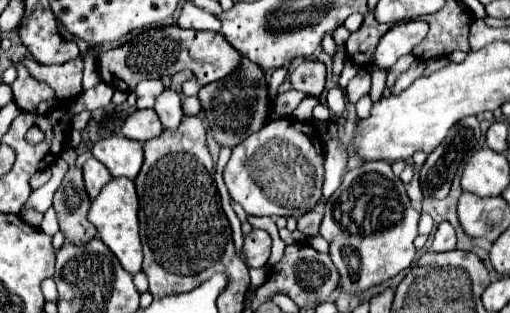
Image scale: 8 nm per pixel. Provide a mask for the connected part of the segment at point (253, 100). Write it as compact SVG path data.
M243 58L241 68L219 80L213 84L207 84L199 90L199 102L207 114L209 120L209 128L215 136L215 140L221 146L237 146L247 134L253 134L255 130L259 130L269 116L269 102L271 96L267 92L267 78L265 72L259 70L259 66L253 66L253 62L247 62L247 58Z

